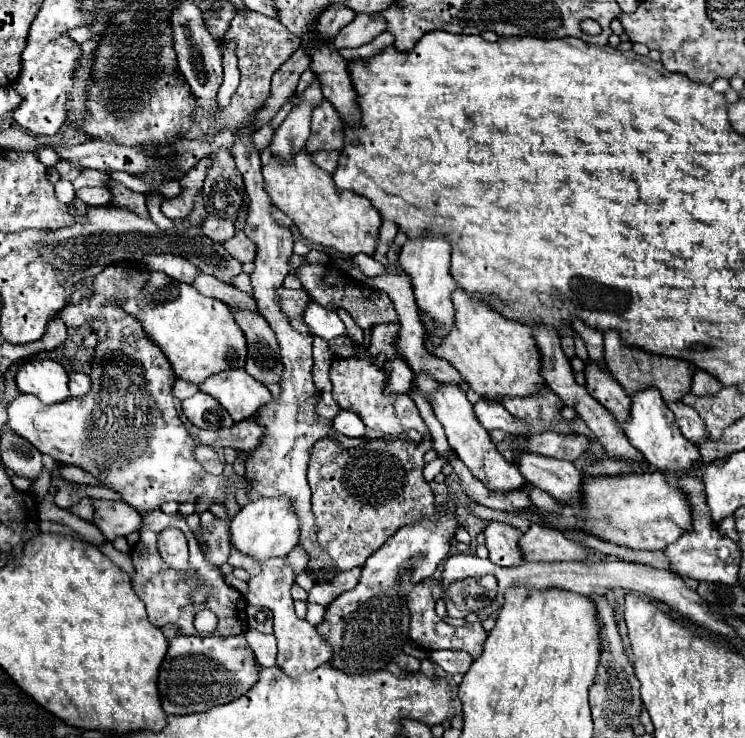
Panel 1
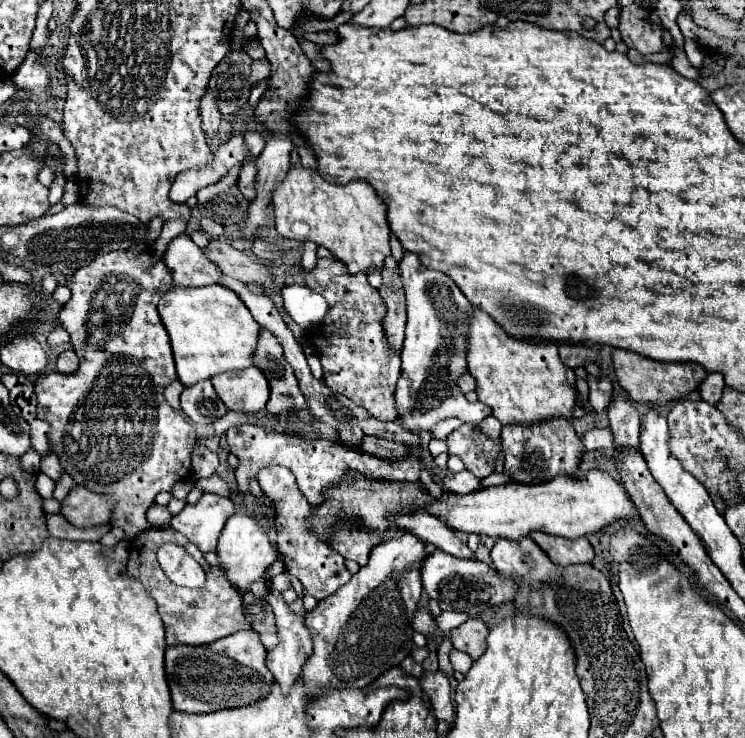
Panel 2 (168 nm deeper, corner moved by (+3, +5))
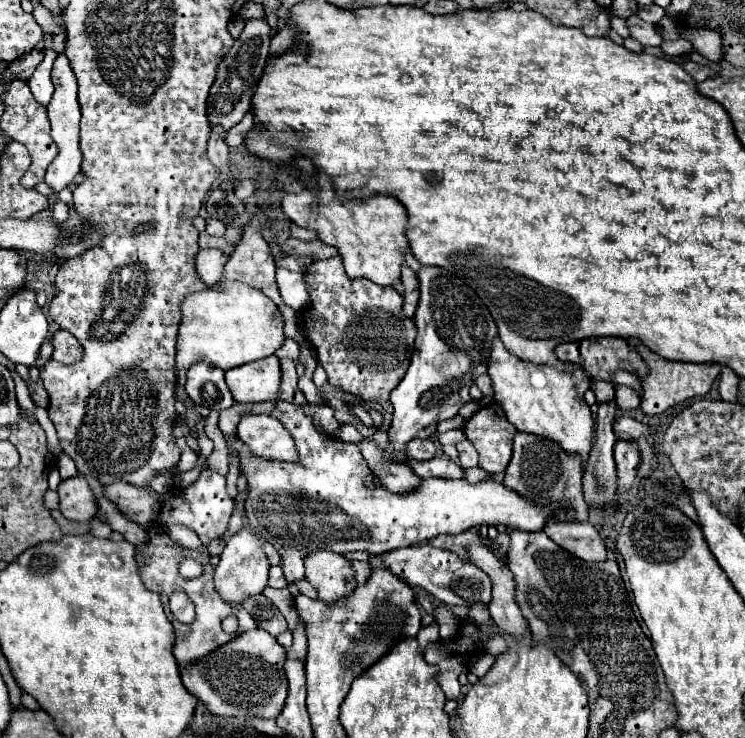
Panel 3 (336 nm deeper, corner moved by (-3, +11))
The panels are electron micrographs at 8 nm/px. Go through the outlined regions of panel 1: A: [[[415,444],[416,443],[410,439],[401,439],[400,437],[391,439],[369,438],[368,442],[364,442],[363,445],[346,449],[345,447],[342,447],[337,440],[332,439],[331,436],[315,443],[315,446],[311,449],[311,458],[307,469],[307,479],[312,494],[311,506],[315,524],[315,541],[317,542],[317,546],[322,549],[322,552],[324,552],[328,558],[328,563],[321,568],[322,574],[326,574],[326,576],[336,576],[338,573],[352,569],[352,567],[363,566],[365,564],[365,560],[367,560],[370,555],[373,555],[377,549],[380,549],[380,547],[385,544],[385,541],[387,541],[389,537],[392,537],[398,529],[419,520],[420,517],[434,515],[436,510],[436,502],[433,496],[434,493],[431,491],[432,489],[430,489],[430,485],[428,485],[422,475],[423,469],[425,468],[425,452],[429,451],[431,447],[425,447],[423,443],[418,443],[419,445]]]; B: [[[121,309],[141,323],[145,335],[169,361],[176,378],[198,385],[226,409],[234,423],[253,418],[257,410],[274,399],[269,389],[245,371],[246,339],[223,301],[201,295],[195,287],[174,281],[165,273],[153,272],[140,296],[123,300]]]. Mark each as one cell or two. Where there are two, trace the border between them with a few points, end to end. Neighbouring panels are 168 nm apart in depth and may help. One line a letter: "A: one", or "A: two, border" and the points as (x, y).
A: one
B: two, border (244, 368), (234, 367), (214, 372), (198, 385)

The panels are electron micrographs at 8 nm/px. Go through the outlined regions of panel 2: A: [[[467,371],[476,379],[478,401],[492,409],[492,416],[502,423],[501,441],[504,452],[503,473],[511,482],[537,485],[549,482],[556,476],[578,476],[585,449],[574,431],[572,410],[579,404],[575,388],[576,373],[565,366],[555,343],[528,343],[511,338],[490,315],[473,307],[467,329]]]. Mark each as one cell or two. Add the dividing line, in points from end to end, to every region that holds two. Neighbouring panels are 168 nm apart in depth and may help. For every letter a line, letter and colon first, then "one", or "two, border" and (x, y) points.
A: two, border (570, 421), (561, 417), (554, 417), (535, 424), (509, 424), (503, 426)

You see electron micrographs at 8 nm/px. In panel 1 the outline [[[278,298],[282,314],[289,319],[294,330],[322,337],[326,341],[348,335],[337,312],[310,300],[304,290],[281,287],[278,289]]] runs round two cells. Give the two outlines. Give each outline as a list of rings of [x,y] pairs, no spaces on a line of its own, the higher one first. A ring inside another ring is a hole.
[[[285,287],[278,289],[278,298],[281,303],[282,314],[289,319],[294,330],[302,334],[311,334],[309,325],[304,321],[306,308],[309,306],[310,297],[302,289],[291,290]]]
[[[312,300],[305,310],[304,321],[309,325],[312,336],[322,337],[326,341],[348,335],[346,326],[336,311]]]

